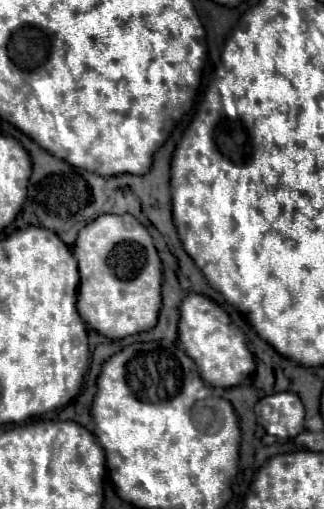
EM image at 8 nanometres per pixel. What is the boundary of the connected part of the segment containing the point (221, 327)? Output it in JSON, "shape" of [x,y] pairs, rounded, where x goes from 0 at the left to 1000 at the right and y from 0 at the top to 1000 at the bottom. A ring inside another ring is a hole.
{"shape":[[[583,578],[559,597],[559,629],[549,639],[546,682],[608,715],[633,754],[713,762],[744,754],[781,727],[787,703],[762,684],[756,656],[719,637],[707,617],[627,578]]]}

